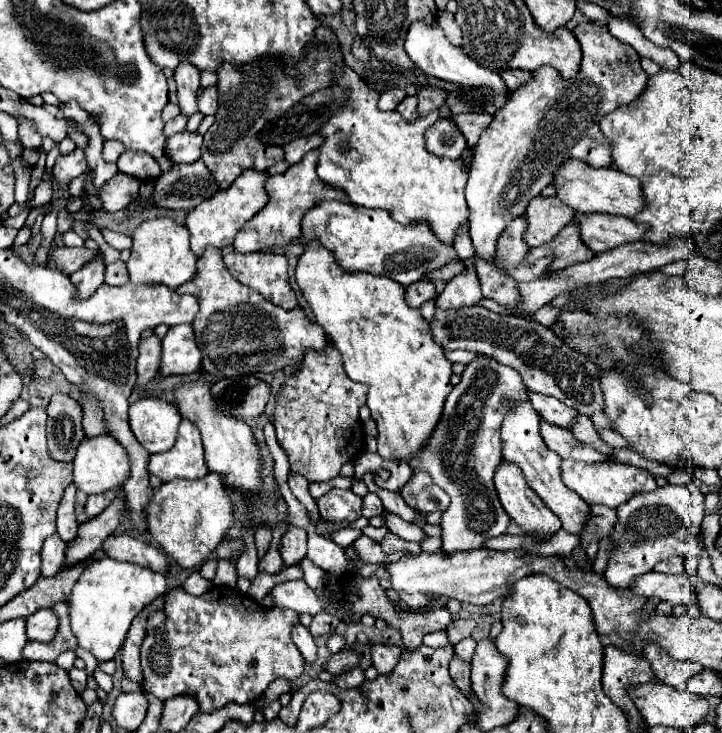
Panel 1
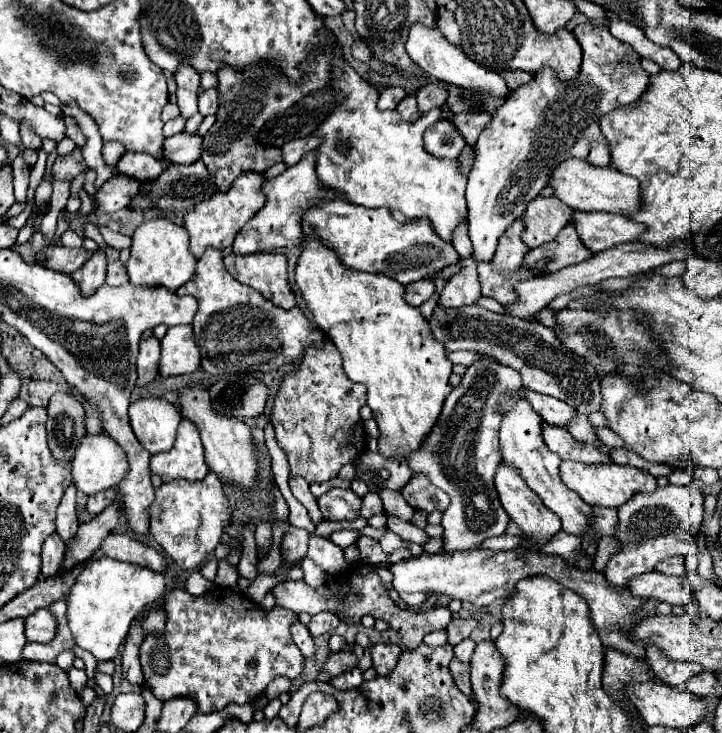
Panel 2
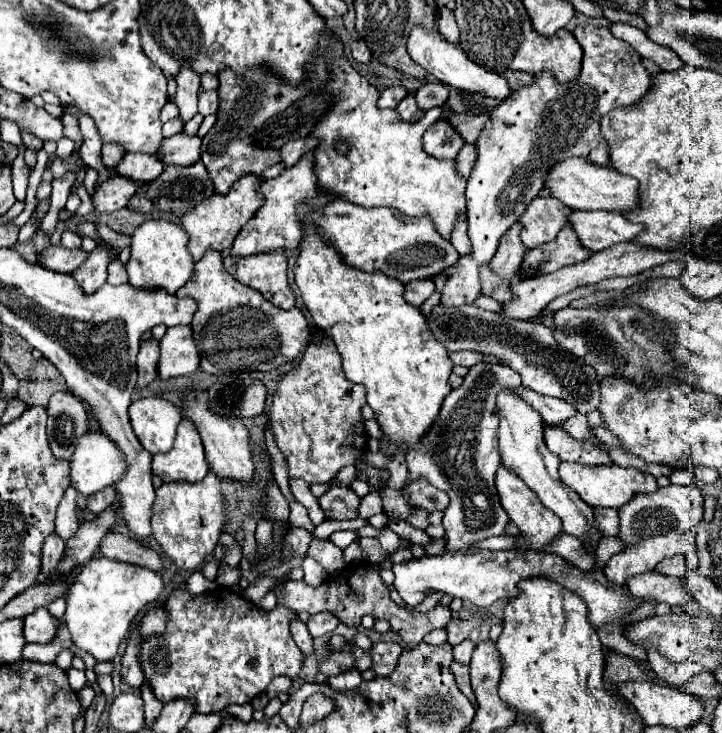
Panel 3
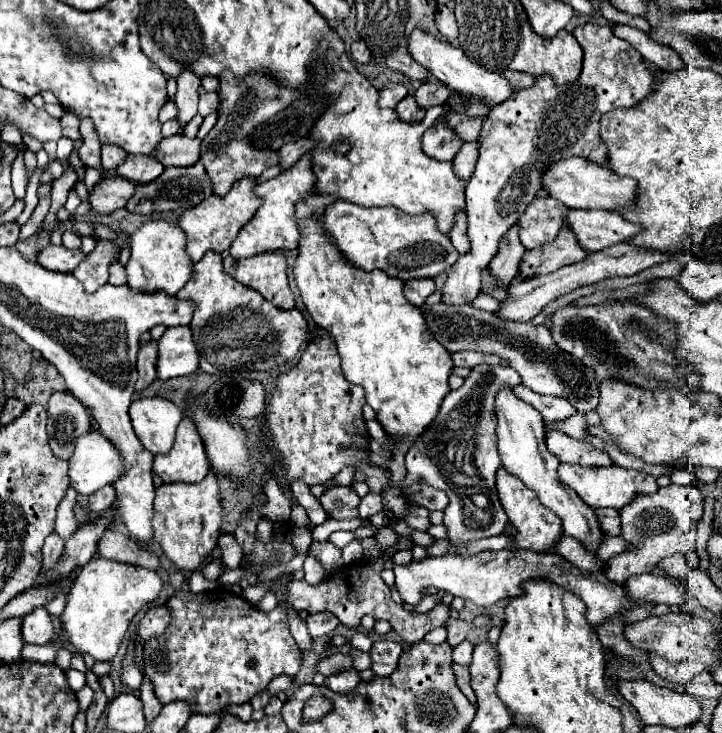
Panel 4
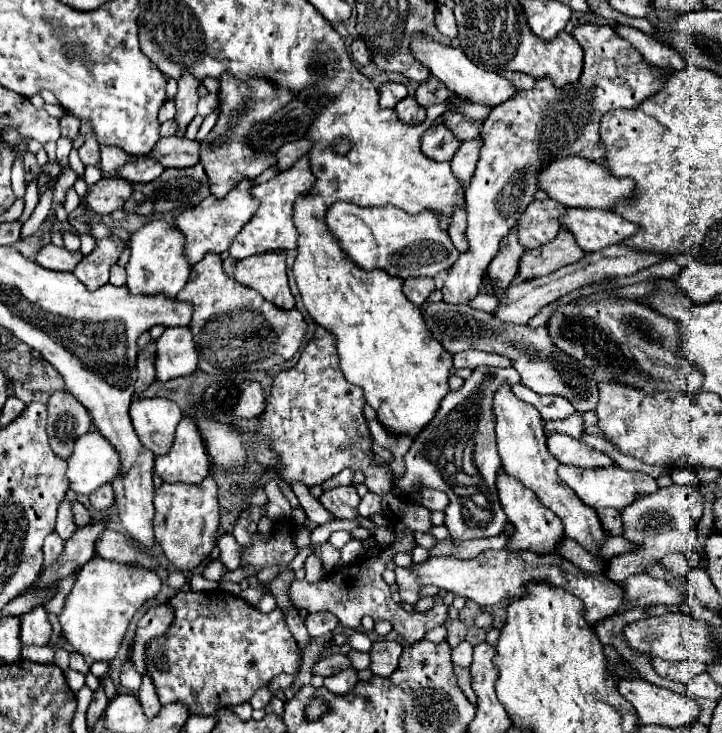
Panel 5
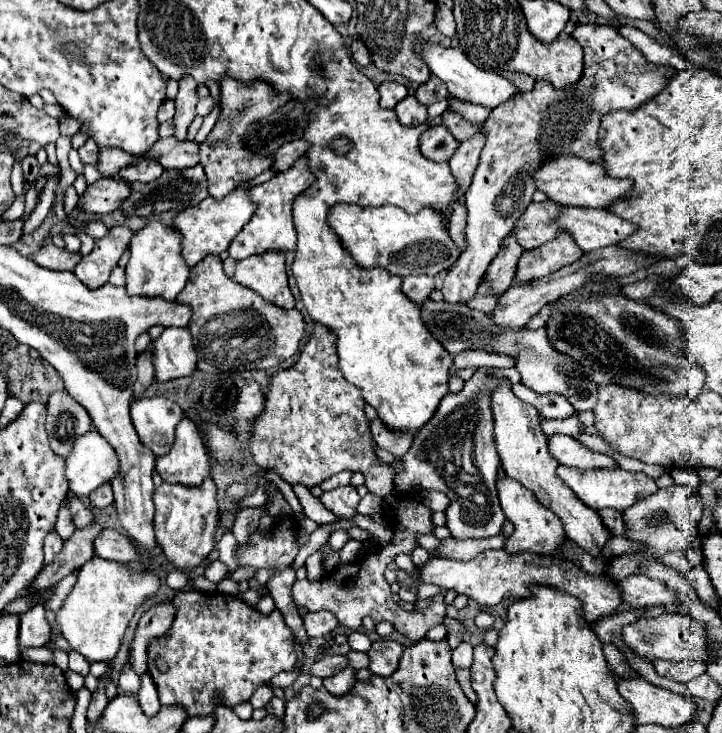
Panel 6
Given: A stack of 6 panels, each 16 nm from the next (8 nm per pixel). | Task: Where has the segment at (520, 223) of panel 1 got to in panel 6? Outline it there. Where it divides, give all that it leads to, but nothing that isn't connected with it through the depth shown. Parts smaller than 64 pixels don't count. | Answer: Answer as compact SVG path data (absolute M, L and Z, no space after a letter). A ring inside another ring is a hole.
M514 230L504 238L504 242L500 244L500 252L498 256L490 262L488 270L486 270L486 280L480 284L478 294L492 294L498 296L502 292L506 292L514 280L516 274L516 266L518 260L522 256L524 248L518 244Z

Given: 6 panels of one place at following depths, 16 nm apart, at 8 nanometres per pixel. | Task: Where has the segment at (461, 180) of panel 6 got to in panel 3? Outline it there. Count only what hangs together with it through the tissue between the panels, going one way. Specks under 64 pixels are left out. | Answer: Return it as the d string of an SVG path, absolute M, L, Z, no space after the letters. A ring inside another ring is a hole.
M466 144L466 146L460 150L458 158L456 158L458 168L460 168L458 172L460 172L462 176L468 178L468 174L472 172L472 164L474 164L474 160L476 160L476 148L474 148L474 144Z

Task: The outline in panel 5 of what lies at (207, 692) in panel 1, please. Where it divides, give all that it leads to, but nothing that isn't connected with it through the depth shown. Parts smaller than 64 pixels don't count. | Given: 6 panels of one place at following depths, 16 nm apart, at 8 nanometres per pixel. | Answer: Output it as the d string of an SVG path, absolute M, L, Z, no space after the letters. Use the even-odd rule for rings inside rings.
M178 590L168 604L174 608L174 620L168 632L160 638L152 638L146 646L146 676L152 678L158 700L162 704L184 702L190 714L214 714L220 708L248 702L256 690L268 686L276 674L296 674L300 670L300 650L288 632L284 612L274 608L270 614L248 606L240 596L216 590L216 592L186 592Z

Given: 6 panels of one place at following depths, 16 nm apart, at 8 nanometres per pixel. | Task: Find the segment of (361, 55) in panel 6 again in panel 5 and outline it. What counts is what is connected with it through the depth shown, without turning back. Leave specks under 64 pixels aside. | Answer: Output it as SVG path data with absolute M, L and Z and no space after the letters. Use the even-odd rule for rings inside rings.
M354 40L350 52L352 52L352 60L358 62L358 64L368 64L370 62L370 52L368 52L368 48L362 40Z

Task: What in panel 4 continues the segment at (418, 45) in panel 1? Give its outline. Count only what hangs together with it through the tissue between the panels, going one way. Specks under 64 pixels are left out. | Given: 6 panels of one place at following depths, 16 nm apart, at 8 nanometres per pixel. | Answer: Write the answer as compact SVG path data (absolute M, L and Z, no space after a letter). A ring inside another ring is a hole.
M414 28L414 32L410 34L410 40L408 40L408 52L412 54L412 58L424 66L432 76L436 76L440 82L444 82L448 88L460 92L460 94L468 94L472 98L480 98L480 100L492 100L496 104L500 104L502 100L508 100L508 96L514 92L508 84L508 80L504 80L500 74L496 72L488 72L484 68L480 68L478 64L470 62L464 54L462 48L454 46L454 44L448 44L444 40L440 40L438 36L426 32L426 30L420 30L420 28Z

